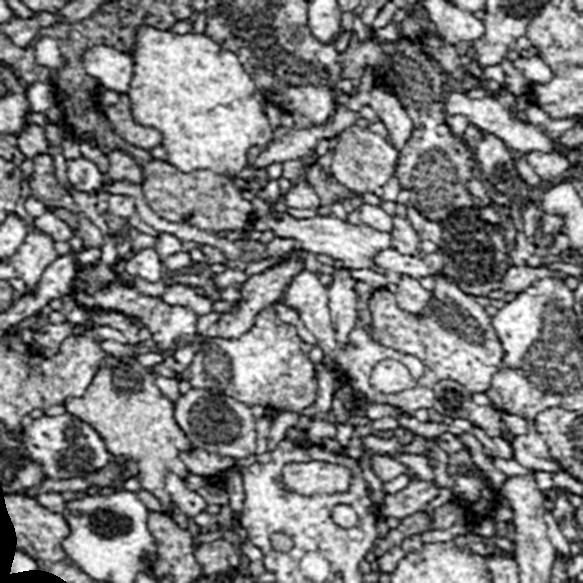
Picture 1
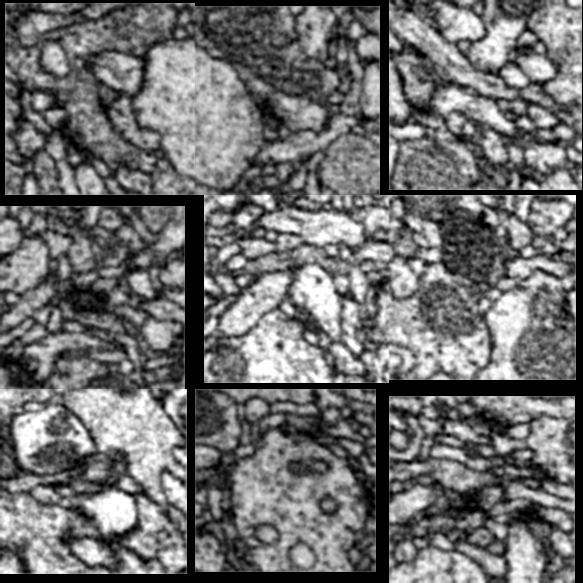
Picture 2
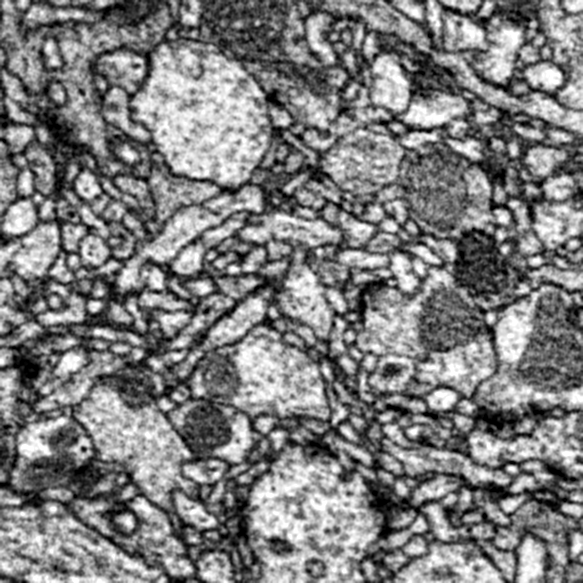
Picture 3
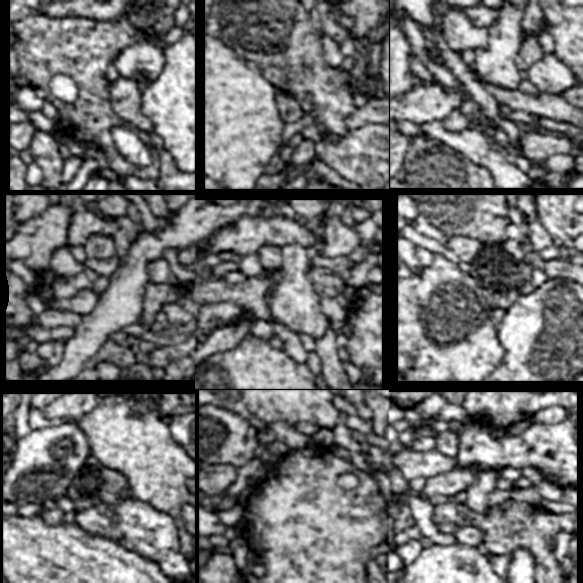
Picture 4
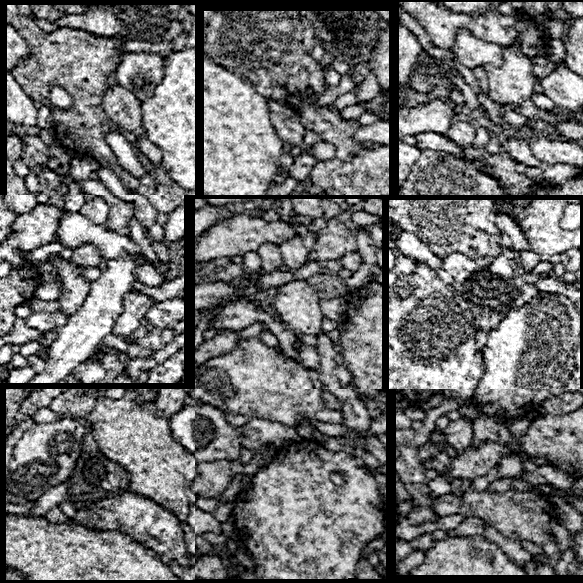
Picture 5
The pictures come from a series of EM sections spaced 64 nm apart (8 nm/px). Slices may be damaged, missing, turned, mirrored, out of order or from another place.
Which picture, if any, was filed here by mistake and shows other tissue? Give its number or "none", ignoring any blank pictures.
none

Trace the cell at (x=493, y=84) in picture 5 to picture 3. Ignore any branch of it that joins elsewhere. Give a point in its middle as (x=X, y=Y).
(x=506, y=29)

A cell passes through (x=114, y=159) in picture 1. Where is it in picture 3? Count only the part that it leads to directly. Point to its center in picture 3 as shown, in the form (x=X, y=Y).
(x=139, y=188)

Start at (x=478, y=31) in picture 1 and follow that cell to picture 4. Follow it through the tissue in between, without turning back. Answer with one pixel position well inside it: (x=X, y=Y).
(x=459, y=33)

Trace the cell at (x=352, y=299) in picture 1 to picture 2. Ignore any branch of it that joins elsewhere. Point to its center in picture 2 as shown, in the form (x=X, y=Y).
(x=351, y=315)

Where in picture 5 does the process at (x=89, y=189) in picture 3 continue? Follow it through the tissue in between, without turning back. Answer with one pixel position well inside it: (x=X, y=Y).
(x=74, y=200)

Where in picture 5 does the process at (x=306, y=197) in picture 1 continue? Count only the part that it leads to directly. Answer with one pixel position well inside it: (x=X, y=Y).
(x=307, y=204)

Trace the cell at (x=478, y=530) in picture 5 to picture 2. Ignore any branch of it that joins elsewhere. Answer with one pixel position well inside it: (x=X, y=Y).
(x=482, y=538)

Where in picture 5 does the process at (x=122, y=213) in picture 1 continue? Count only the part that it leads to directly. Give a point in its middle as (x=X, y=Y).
(x=97, y=212)

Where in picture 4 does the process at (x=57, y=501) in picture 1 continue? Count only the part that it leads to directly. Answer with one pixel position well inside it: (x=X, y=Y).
(x=54, y=517)

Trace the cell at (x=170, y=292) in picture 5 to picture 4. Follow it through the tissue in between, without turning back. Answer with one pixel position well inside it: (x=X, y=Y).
(x=251, y=293)

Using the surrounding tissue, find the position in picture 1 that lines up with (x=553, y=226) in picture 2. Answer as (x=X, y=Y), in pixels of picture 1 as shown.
(x=560, y=235)

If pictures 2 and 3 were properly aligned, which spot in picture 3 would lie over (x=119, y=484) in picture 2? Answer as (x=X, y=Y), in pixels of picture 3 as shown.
(x=127, y=493)

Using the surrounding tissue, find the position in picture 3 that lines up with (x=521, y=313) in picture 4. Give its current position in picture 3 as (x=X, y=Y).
(x=512, y=322)

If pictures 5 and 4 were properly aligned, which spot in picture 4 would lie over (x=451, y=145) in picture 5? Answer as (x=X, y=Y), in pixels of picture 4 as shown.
(x=442, y=137)

